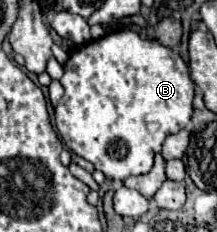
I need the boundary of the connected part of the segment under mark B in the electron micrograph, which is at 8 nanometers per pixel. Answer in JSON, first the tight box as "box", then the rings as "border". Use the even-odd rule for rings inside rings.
{"box":[54,31,196,181],"border":[[[118,31],[106,35],[74,51],[64,65],[60,85],[64,87],[64,95],[54,113],[60,139],[72,153],[84,157],[94,165],[94,169],[116,181],[124,181],[126,177],[144,175],[150,171],[154,153],[160,153],[164,139],[188,125],[192,117],[192,97],[196,87],[190,79],[188,65],[178,53],[162,47],[154,39],[142,39],[134,31]]]}

